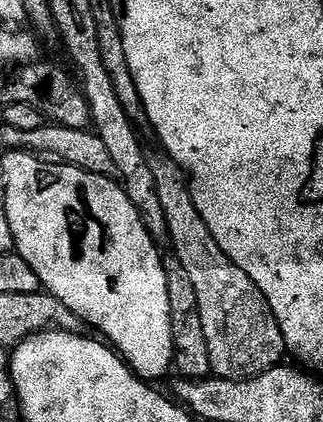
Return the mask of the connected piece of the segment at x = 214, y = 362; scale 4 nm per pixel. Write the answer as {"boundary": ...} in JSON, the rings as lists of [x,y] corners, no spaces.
{"boundary":[[[164,154],[154,155],[149,165],[151,174],[155,174],[157,193],[169,223],[169,236],[177,250],[176,259],[183,262],[195,285],[199,318],[207,338],[207,354],[211,354],[212,375],[219,380],[250,380],[278,367],[287,353],[279,322],[275,322],[267,298],[263,298],[259,286],[255,286],[248,274],[231,262],[219,242],[215,242],[207,222],[203,222],[195,206],[192,187],[182,168]]]}

